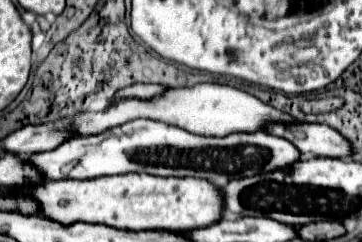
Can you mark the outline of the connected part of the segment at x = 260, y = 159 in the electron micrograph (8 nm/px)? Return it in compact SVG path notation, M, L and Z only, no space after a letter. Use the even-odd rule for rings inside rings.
M136 119L120 127L106 129L100 135L68 139L52 151L42 151L28 159L38 167L38 171L42 171L42 175L46 175L46 179L94 179L120 173L150 173L160 177L202 177L222 185L230 179L244 179L290 167L290 163L300 159L300 151L296 151L288 139L264 131L202 137L160 121Z

